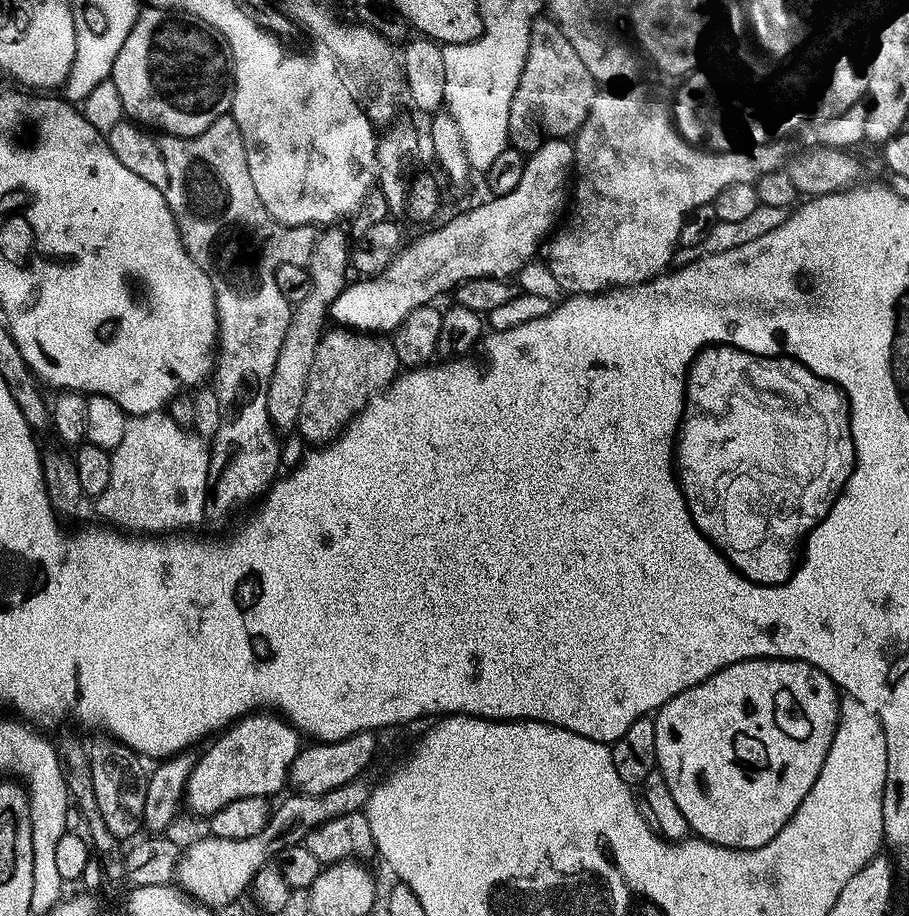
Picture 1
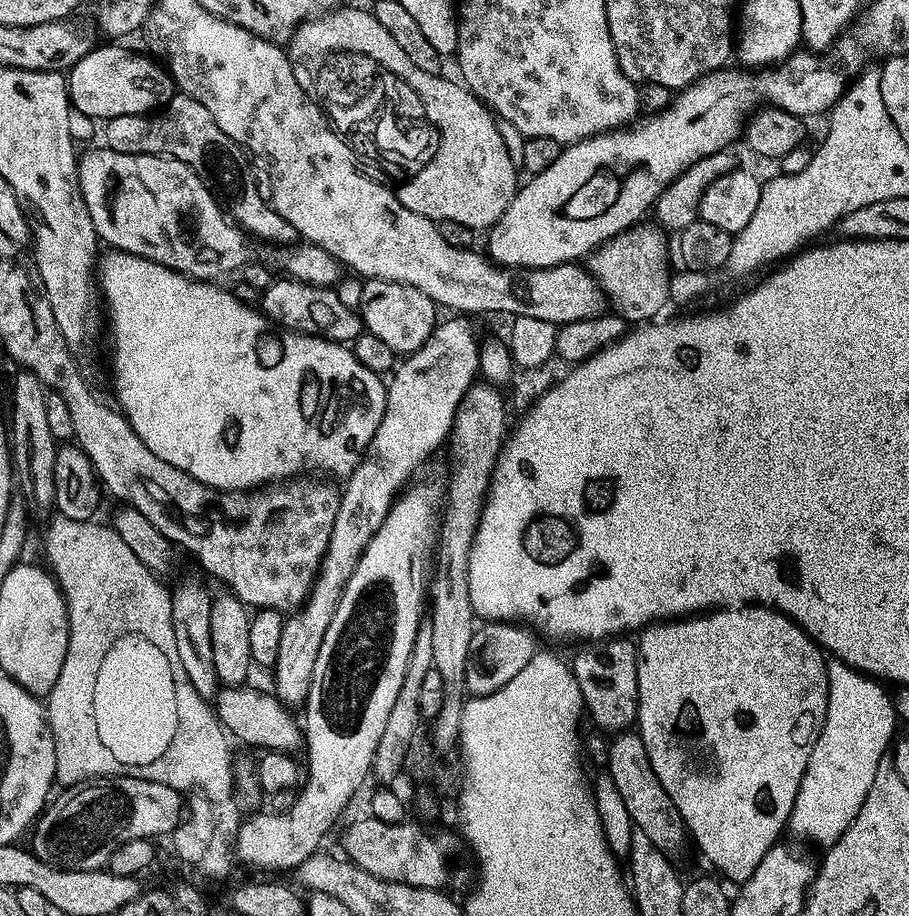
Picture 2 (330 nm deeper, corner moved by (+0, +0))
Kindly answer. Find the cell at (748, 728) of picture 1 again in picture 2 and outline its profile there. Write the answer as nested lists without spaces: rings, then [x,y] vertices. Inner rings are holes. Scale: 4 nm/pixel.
[[[767,606],[717,608],[691,618],[657,622],[648,625],[639,633],[639,636],[636,658],[638,662],[638,706],[640,707],[638,731],[646,746],[646,754],[650,754],[650,766],[654,774],[658,774],[658,782],[662,782],[662,790],[666,790],[674,806],[678,806],[691,839],[694,844],[696,840],[701,854],[718,871],[724,872],[725,881],[733,880],[733,885],[739,886],[750,878],[750,874],[754,874],[754,870],[758,870],[758,862],[762,862],[762,858],[766,858],[768,851],[781,839],[780,831],[788,828],[794,798],[806,774],[806,762],[810,762],[810,750],[814,750],[818,742],[818,734],[826,718],[828,666],[825,653],[796,621]]]

